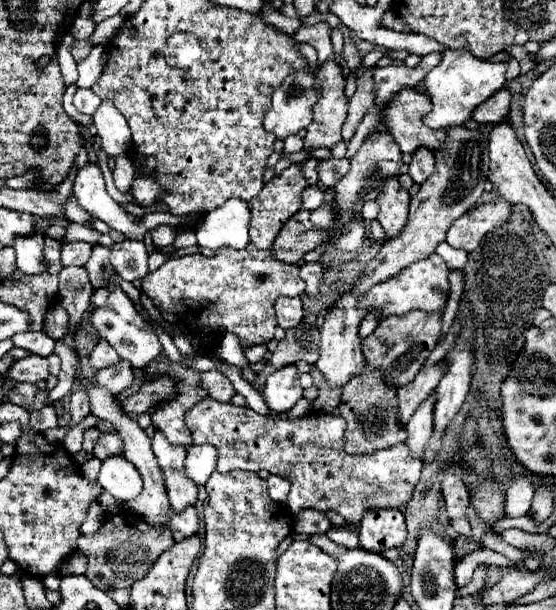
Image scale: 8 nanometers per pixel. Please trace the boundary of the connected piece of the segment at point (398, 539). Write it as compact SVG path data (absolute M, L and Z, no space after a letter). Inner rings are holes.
M374 508L366 510L358 524L360 546L370 552L402 546L406 540L404 516L398 508Z

